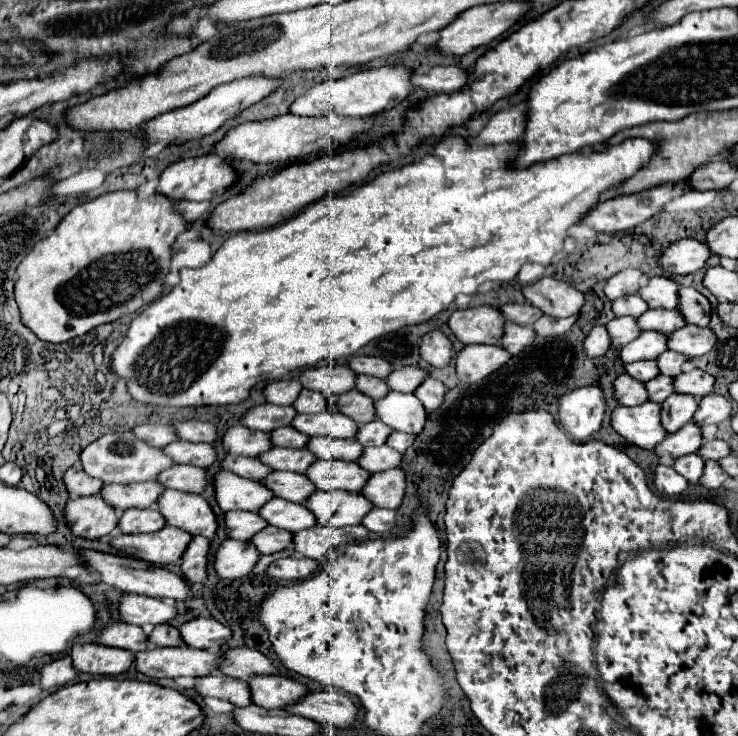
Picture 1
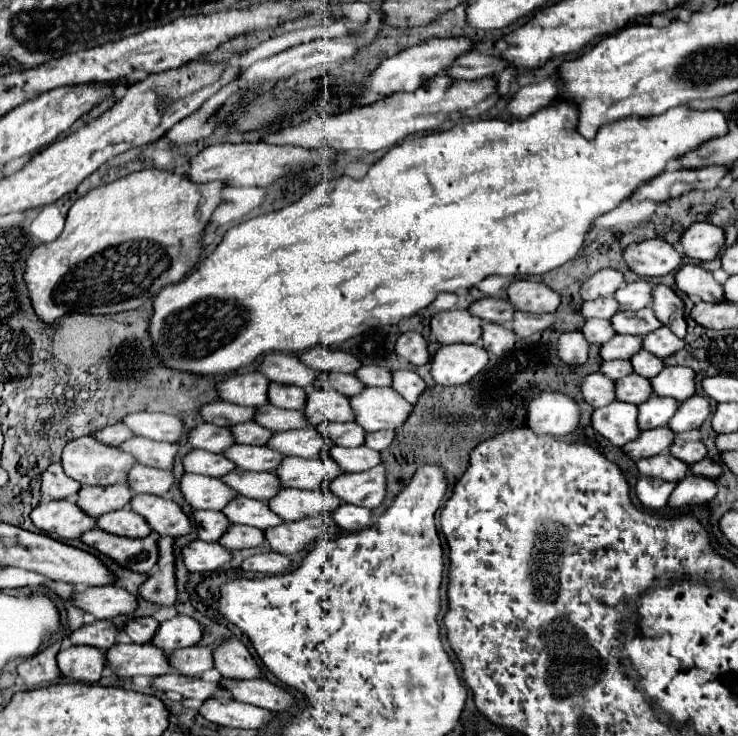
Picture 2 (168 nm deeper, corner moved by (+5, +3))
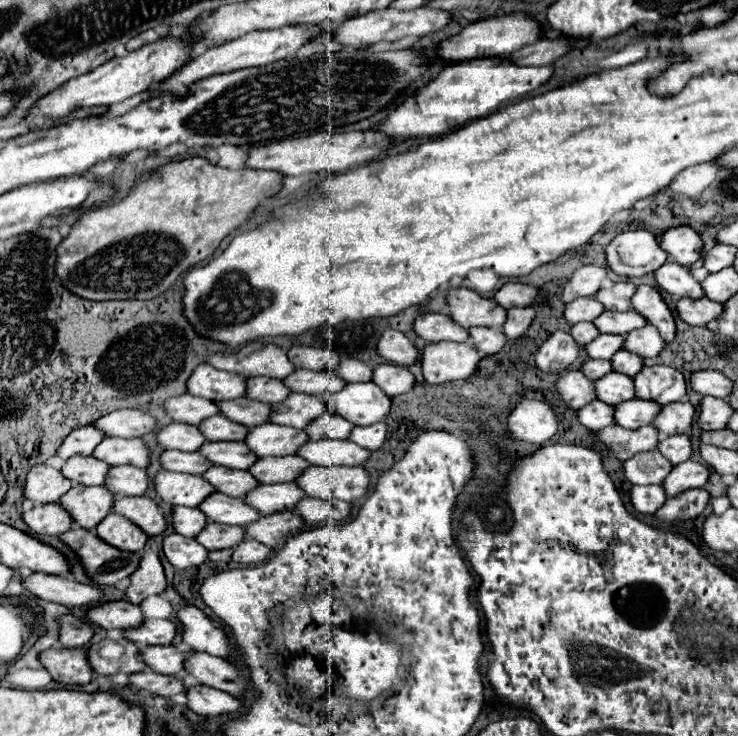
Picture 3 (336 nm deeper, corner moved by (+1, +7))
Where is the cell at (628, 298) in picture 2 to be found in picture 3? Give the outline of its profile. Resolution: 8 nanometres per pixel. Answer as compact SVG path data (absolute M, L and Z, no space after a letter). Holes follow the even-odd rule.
M620 281L610 287L600 289L594 297L604 305L606 311L628 311L630 309L630 297L634 295L636 285L630 281Z

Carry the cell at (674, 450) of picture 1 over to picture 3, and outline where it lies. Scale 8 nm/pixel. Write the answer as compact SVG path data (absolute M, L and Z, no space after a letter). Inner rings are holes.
M614 425L610 429L600 429L600 431L592 433L592 437L596 441L604 443L618 461L626 461L626 459L634 457L636 453L656 449L660 433L656 433L656 429L652 429L652 425L640 427L636 431Z

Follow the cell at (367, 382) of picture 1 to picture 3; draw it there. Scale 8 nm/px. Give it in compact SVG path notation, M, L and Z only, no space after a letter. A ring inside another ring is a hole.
M296 369L282 381L284 385L288 385L290 391L306 393L306 395L324 395L330 391L340 391L346 385L330 371L308 371L308 369Z

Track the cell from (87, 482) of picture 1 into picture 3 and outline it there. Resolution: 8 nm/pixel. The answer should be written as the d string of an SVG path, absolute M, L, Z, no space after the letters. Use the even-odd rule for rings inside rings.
M36 465L28 471L22 495L32 503L56 503L64 493L68 493L70 487L72 483L64 479L64 475L58 469L50 465Z

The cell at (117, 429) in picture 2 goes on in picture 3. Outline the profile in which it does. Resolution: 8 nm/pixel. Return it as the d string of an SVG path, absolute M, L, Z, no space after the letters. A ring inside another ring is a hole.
M92 425L74 429L60 445L60 449L56 451L56 457L60 457L62 461L68 461L74 455L90 455L92 449L104 439L104 435L94 429Z

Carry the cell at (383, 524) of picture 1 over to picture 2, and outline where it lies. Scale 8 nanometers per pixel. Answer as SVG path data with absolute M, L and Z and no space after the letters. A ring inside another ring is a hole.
M340 505L340 509L332 511L330 517L344 529L344 531L360 531L366 529L372 521L372 511L364 509L364 507L356 507L356 505Z

